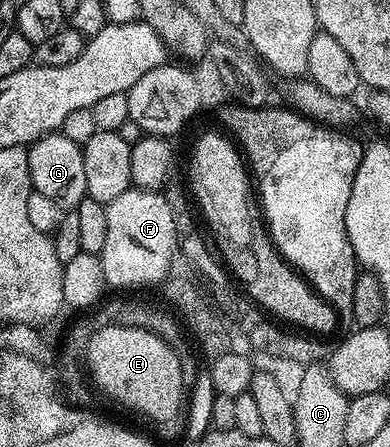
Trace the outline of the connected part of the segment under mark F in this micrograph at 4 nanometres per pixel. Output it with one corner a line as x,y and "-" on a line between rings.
130,189
107,203
106,248
98,255
105,283
112,286
147,288
164,281
178,254
175,218
163,193

